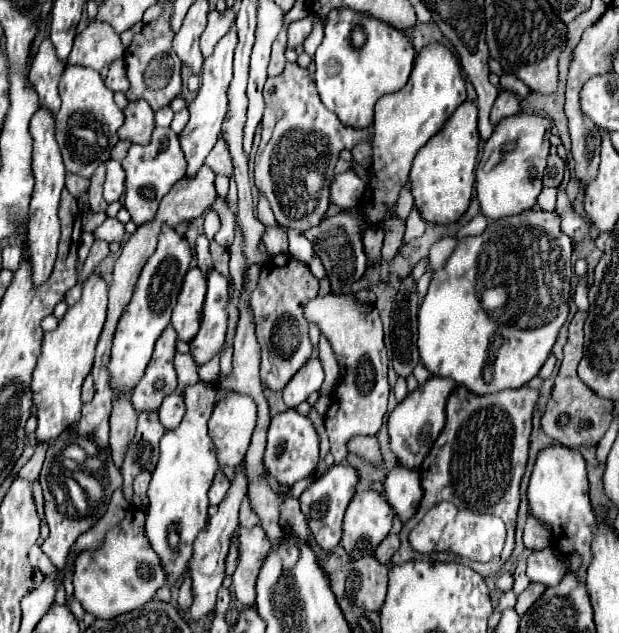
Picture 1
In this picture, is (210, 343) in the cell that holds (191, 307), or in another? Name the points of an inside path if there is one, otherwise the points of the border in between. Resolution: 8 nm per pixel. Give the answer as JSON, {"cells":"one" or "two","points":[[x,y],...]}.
{"cells":"two","points":[[190,343],[191,340],[193,340],[193,338],[197,336],[200,330],[202,320],[202,309],[204,306],[207,286]]}

